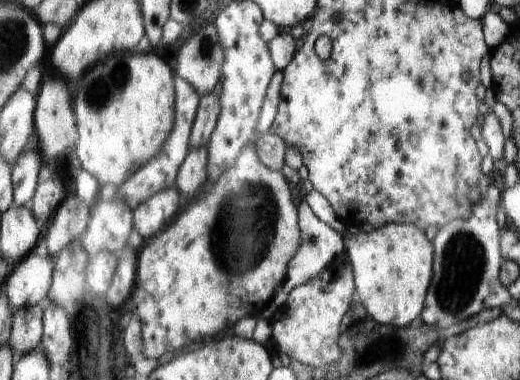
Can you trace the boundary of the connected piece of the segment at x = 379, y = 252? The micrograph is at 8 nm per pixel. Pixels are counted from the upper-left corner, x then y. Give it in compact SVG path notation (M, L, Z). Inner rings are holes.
M385 224L383 228L376 228L371 232L355 234L355 236L345 236L345 250L347 256L350 258L351 264L353 264L353 280L357 285L358 301L363 302L363 306L367 311L369 317L375 322L381 322L381 324L391 324L392 326L408 327L418 321L421 312L423 310L423 300L425 300L425 294L429 290L429 282L431 282L431 264L433 264L433 246L431 242L427 240L427 236L423 234L423 230L419 230L414 224Z

